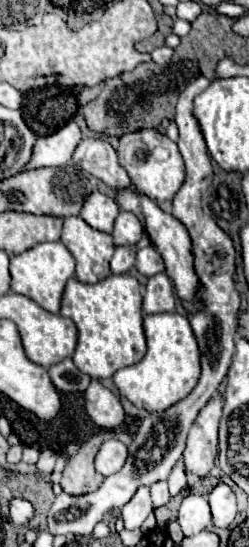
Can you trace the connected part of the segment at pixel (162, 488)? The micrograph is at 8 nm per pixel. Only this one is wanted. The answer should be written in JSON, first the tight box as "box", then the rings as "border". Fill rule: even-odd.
{"box":[150,482,170,508],"border":[[[156,482],[150,486],[150,496],[152,496],[152,504],[154,508],[164,506],[170,502],[170,494],[168,494],[168,484],[166,482]]]}

